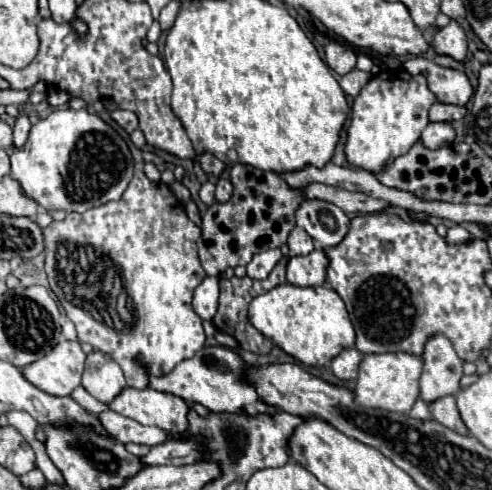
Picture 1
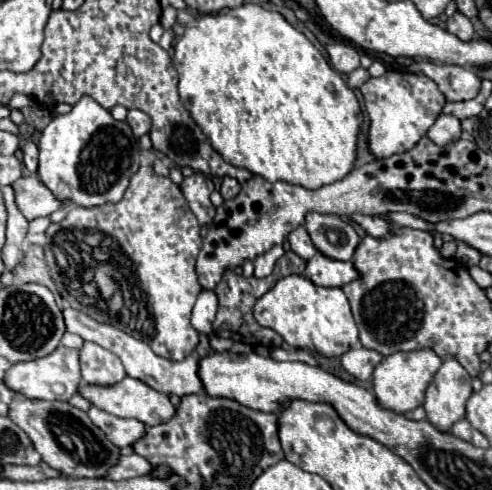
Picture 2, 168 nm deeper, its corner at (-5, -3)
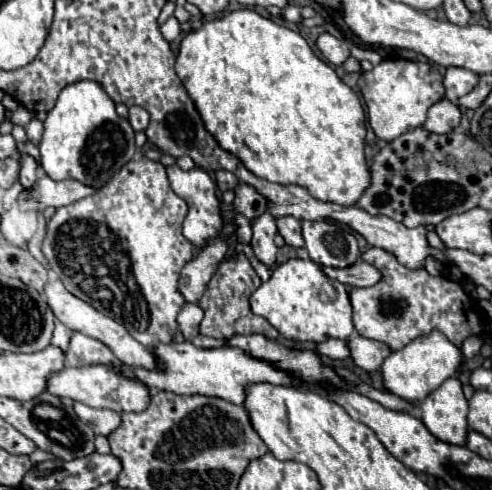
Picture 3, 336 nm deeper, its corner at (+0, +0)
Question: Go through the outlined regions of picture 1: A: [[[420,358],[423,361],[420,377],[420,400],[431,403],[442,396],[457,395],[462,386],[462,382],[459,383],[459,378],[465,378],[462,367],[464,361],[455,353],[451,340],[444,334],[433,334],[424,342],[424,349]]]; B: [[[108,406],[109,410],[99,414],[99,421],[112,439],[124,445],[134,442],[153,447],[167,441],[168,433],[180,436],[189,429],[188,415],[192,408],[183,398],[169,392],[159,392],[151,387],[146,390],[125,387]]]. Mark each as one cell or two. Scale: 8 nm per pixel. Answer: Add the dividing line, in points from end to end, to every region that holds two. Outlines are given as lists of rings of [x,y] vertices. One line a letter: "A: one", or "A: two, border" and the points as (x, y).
A: one
B: two, border (109, 409), (135, 419), (140, 423), (156, 425), (167, 433)

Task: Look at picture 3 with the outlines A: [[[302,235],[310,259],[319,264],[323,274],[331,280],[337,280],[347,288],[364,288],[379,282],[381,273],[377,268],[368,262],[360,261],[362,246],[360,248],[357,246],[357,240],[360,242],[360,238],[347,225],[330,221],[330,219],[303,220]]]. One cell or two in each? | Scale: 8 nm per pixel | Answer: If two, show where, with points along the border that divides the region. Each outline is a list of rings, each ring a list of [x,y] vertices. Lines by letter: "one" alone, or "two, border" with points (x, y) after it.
A: two, border (359, 261), (357, 260), (346, 267), (320, 266)

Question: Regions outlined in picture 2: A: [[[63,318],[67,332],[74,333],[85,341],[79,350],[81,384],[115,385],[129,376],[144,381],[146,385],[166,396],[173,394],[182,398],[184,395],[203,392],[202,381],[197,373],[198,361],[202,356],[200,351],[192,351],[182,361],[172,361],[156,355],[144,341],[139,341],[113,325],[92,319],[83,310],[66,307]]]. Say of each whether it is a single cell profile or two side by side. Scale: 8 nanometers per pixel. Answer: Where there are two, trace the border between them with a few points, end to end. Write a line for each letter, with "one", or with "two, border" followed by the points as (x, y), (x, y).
A: two, border (85, 341), (96, 342), (107, 348), (119, 360), (127, 375)

